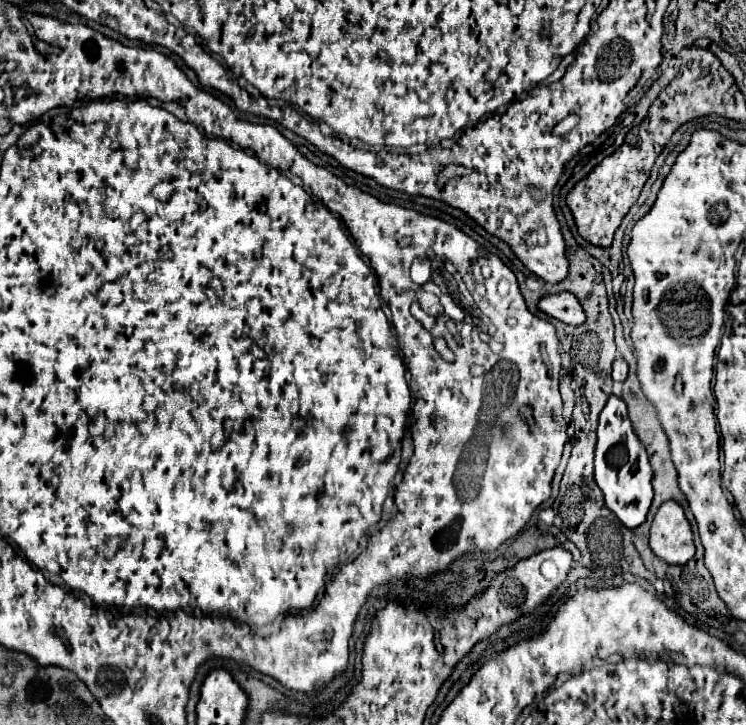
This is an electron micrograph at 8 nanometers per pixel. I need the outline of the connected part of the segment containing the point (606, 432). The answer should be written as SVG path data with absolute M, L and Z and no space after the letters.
M611 397L601 411L597 429L597 449L595 449L595 481L605 495L605 505L621 519L629 529L639 527L649 511L653 499L653 467L649 455L633 431L627 417L627 405L619 397Z

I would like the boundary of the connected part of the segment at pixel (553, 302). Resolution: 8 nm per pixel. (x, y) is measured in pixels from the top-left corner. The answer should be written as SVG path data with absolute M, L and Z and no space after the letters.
M559 293L559 295L545 295L539 301L539 309L567 325L581 325L585 321L583 307L573 293Z

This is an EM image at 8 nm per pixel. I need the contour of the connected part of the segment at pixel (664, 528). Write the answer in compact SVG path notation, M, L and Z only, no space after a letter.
M667 501L655 513L649 537L651 549L667 563L685 565L695 555L691 525L675 501Z

